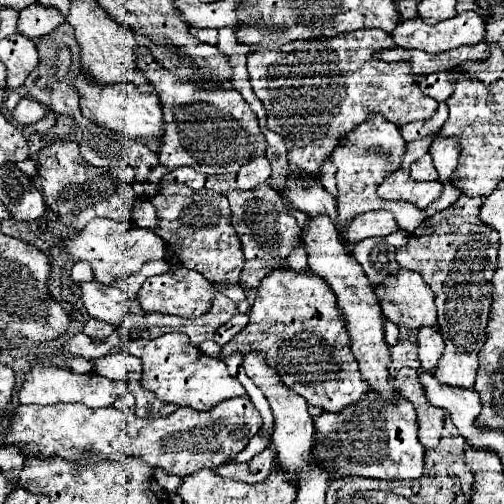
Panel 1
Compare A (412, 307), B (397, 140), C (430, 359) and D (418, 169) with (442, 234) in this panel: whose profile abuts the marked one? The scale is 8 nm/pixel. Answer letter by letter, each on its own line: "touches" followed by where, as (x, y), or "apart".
A: touches (430, 289)
B: touches (418, 226)
C: touches (443, 349)
D: apart

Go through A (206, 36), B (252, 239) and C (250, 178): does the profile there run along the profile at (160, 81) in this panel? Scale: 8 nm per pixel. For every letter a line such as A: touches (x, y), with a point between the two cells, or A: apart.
A: apart
B: touches (221, 174)
C: touches (249, 161)

